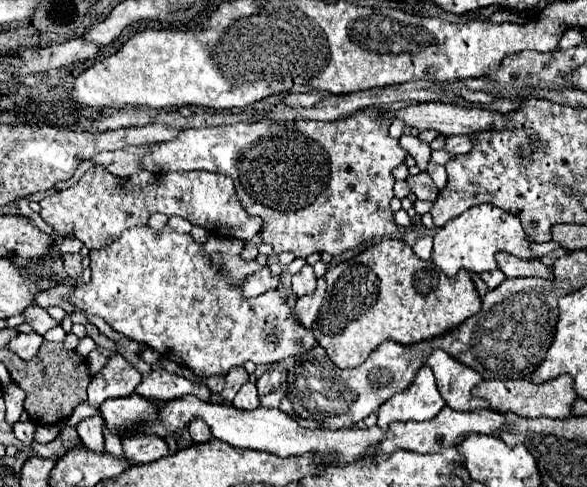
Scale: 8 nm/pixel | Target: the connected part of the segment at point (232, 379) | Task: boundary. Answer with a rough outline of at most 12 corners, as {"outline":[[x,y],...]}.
{"outline":[[243,367],[231,369],[225,375],[221,397],[231,403],[249,373]]}

